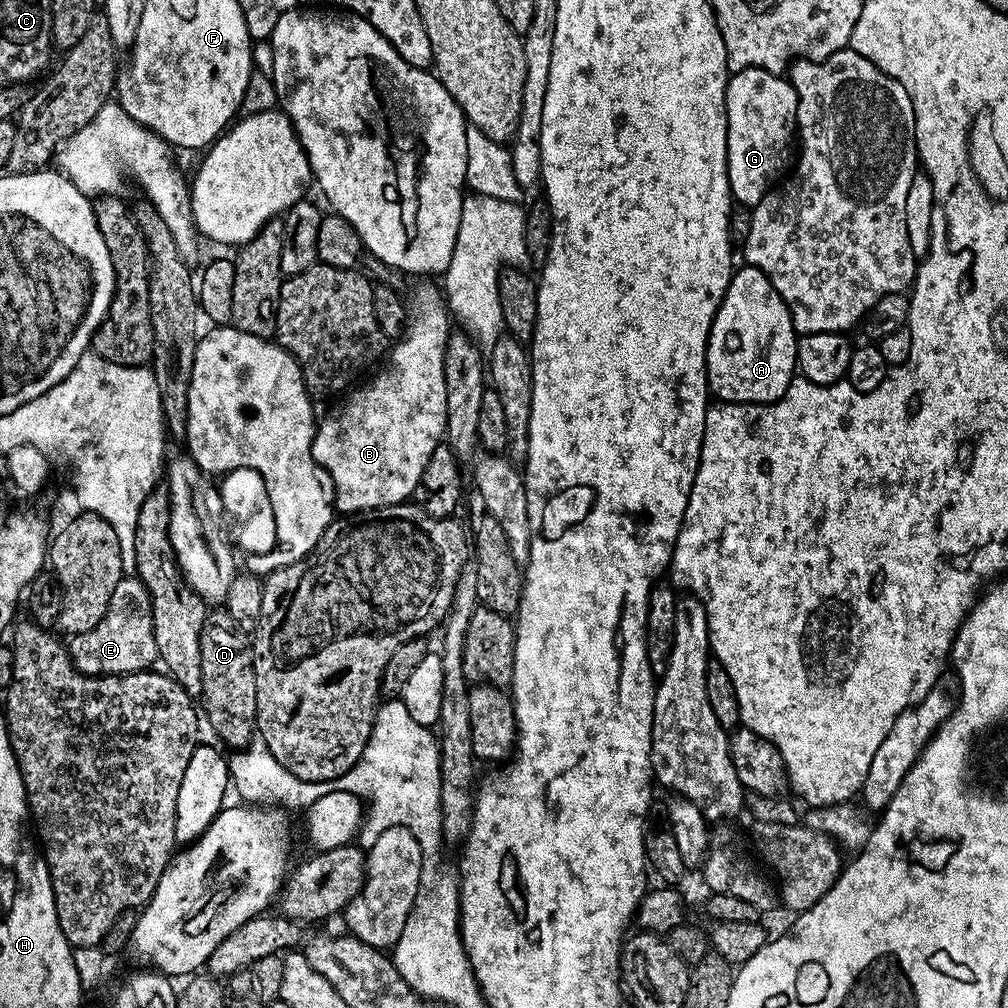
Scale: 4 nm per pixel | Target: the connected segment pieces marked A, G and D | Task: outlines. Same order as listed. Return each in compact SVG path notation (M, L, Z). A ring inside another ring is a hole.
M751 266L743 267L737 267L733 271L728 292L720 303L708 335L708 391L717 401L729 404L772 404L775 400L782 399L797 371L798 333L792 327L792 316L788 313L786 302L776 293L770 278L766 278L762 270Z
M747 68L729 75L726 86L728 185L732 191L732 199L737 205L755 206L765 194L772 191L777 181L789 171L794 160L794 141L798 136L797 114L798 94L794 90L791 79L761 68Z
M212 610L204 618L200 649L202 650L203 715L206 720L208 715L213 730L229 744L229 749L243 748L256 732L254 658L249 633L241 630L231 612Z

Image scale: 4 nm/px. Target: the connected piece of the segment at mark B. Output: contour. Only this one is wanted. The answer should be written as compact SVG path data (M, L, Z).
M422 285L413 294L412 304L410 300L404 335L387 353L388 365L369 384L353 387L339 401L336 413L317 423L312 456L326 476L328 471L337 513L355 514L388 504L403 504L420 485L430 454L444 440L444 349L450 335L448 320L450 313L441 289Z

